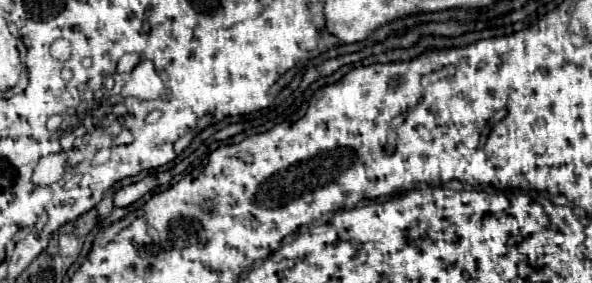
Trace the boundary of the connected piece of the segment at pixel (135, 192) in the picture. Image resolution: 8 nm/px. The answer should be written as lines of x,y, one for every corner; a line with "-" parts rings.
147,176
147,178
139,180
139,182
135,182
135,184
129,184
129,186
121,188
121,190
117,190
113,202
115,202
117,208
125,208
125,206
137,202
139,198
143,198
143,196
145,196
147,192
151,192
157,184
159,184
159,176

